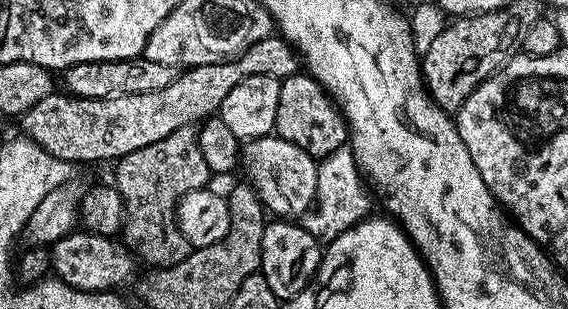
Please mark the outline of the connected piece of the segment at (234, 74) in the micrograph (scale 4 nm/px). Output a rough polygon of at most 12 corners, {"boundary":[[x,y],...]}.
{"boundary":[[281,35],[160,91],[49,93],[21,132],[56,159],[110,161],[217,114],[244,79],[282,81]]}

